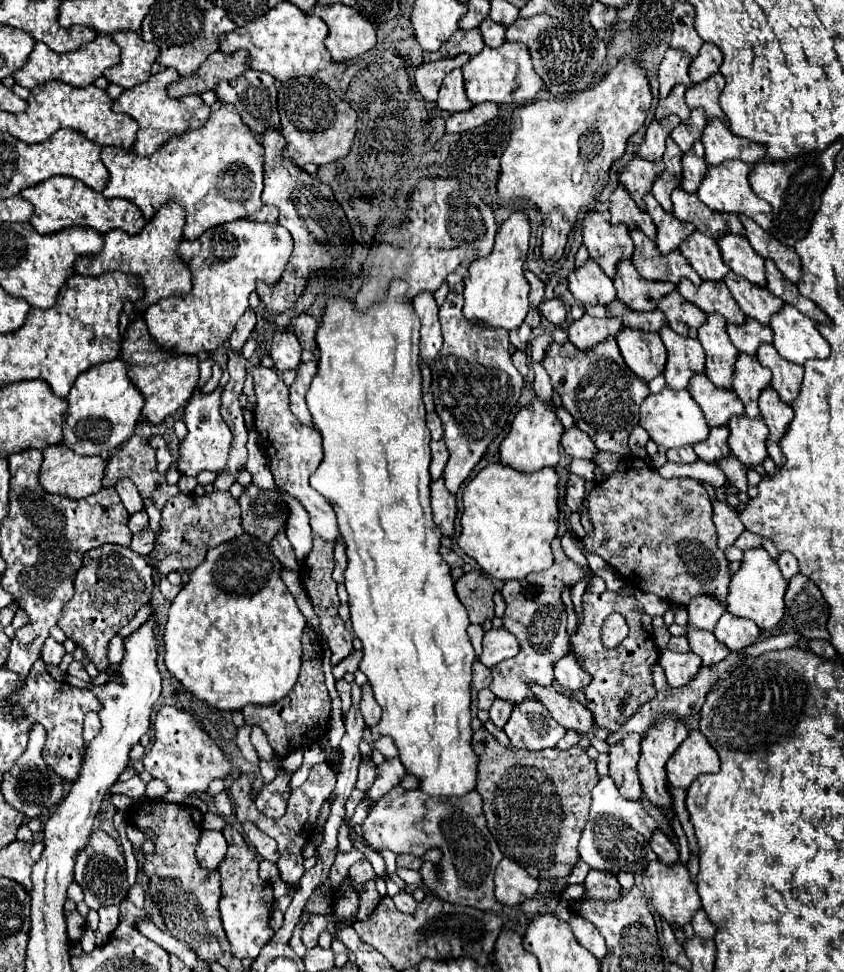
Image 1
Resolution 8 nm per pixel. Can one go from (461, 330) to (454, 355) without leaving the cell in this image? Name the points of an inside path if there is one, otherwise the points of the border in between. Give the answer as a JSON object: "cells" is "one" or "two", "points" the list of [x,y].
{"cells":"one","points":[[456,343]]}

